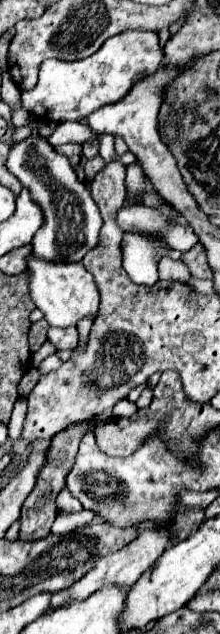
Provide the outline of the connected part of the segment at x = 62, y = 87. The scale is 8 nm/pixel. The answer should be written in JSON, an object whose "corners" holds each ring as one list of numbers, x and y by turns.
{"corners":[[125,30,109,38,97,54,75,60,45,60,39,70,39,82,33,90,21,92,21,106,37,120,79,120,89,116,101,106,115,104,127,96,127,92,141,80,151,76,163,62,163,48,159,46,157,32]]}

